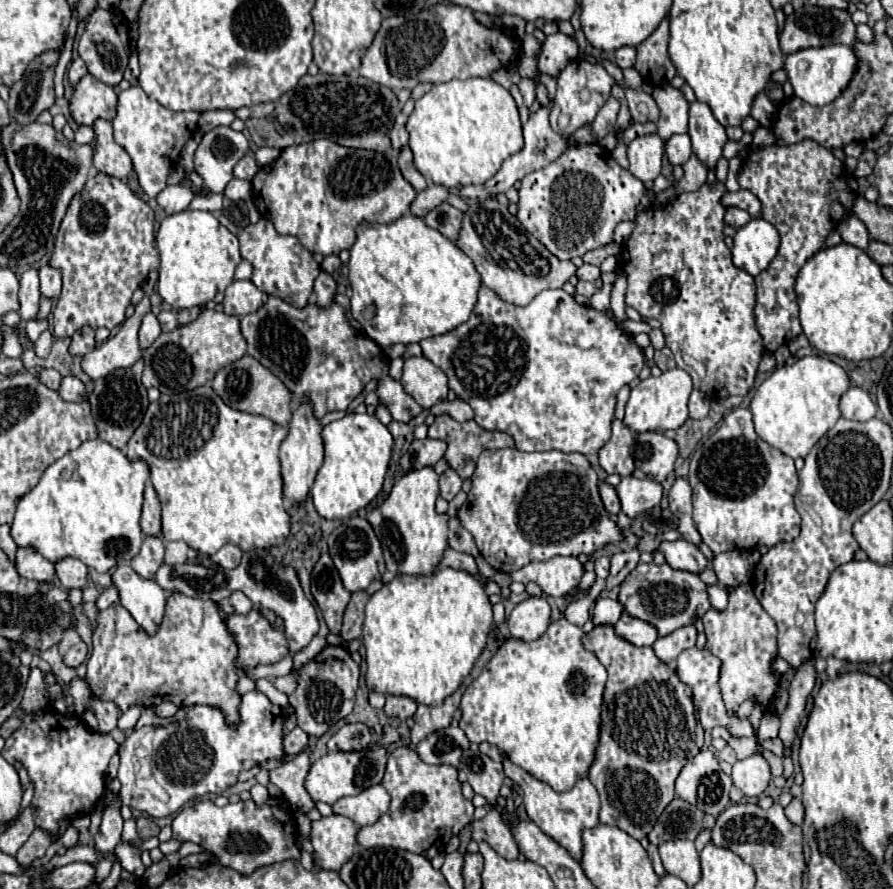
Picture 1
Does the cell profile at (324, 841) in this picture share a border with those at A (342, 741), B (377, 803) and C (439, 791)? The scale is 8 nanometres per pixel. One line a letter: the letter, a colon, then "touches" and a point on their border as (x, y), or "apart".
A: apart
B: touches (347, 817)
C: touches (356, 837)

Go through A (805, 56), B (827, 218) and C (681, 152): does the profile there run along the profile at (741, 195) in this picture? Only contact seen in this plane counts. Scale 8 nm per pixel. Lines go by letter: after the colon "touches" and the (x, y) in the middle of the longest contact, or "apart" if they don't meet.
A: apart
B: touches (756, 197)
C: apart

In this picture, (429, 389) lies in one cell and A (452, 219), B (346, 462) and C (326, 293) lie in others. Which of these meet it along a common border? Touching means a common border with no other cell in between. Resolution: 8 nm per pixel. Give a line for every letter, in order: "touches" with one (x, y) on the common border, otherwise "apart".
A: apart
B: apart
C: apart

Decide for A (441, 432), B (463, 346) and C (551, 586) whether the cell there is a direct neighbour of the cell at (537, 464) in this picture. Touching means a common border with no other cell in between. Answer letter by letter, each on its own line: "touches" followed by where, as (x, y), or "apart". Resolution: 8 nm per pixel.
A: touches (483, 451)
B: touches (552, 449)
C: touches (544, 560)

